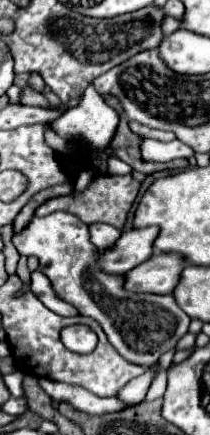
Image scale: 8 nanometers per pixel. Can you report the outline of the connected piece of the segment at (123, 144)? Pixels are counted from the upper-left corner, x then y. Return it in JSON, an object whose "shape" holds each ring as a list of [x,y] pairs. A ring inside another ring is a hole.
{"shape":[[[121,119],[117,131],[115,131],[115,137],[111,141],[111,151],[113,151],[113,157],[119,157],[121,161],[129,163],[135,171],[141,171],[145,175],[151,175],[155,171],[165,171],[165,169],[187,169],[189,167],[189,161],[187,159],[175,159],[175,161],[169,161],[169,163],[149,163],[149,161],[143,161],[141,159],[141,151],[139,151],[139,143],[141,143],[141,137],[135,135],[125,119]]]}

